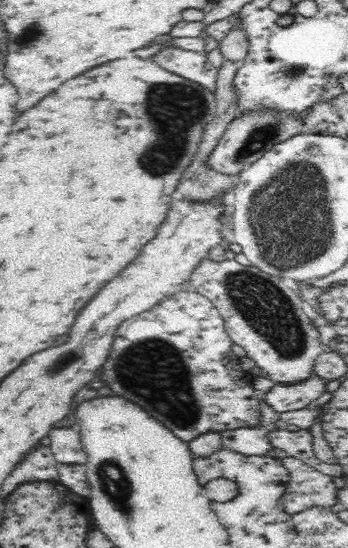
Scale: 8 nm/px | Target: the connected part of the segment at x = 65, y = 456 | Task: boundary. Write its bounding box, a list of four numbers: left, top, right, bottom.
[49,428,87,464]

